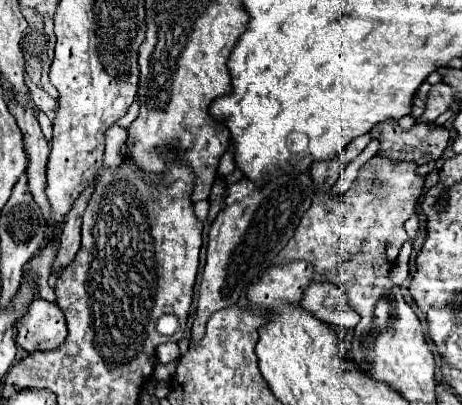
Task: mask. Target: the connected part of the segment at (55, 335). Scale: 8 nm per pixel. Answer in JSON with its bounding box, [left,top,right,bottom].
[16,297,66,353]

